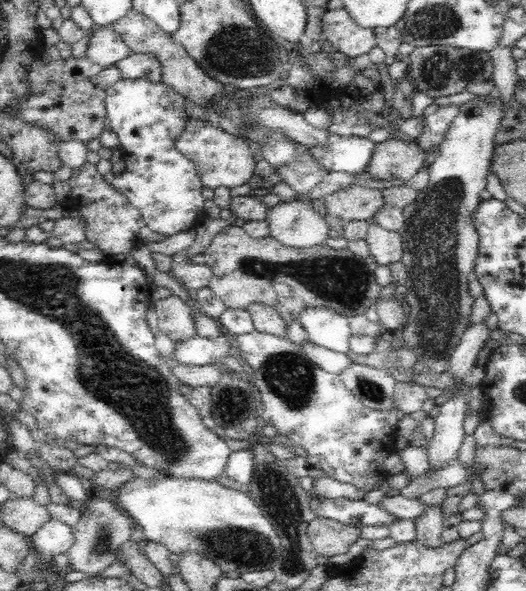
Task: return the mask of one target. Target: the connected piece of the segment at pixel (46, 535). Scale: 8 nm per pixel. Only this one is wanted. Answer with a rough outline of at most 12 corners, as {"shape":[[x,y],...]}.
{"shape":[[52,516],[32,539],[42,564],[66,554],[74,529]]}

